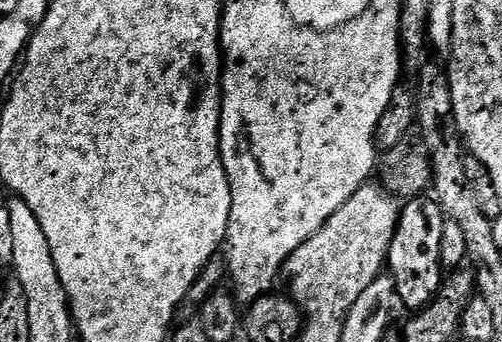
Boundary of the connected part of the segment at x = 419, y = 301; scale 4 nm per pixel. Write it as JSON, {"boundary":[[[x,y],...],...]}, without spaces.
{"boundary":[[[430,197],[411,199],[401,208],[398,228],[392,237],[388,274],[394,281],[396,299],[399,304],[411,307],[417,313],[428,306],[439,294],[444,270],[441,264],[441,239],[443,217],[439,204]]]}

